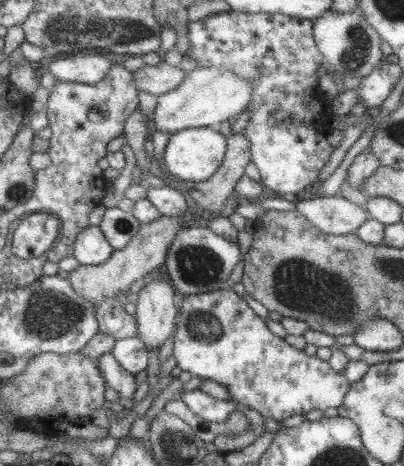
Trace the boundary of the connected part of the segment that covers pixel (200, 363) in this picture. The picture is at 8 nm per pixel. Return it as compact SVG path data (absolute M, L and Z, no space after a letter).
M222 287L220 289L215 289L208 293L198 293L188 295L185 294L177 299L177 314L175 315L175 331L171 335L172 345L173 345L173 356L176 360L177 366L182 371L189 371L192 376L198 376L202 379L210 379L223 385L228 393L229 398L232 398L235 402L242 404L243 406L248 406L249 408L258 411L258 413L263 417L271 417L274 421L280 423L286 417L290 415L304 415L312 409L319 409L324 411L328 407L337 408L344 399L346 392L349 388L349 381L343 374L335 372L327 361L320 360L315 355L308 356L302 350L296 350L290 345L286 344L284 340L276 335L273 335L268 328L266 328L265 319L256 316L252 309L246 304L240 296L231 290L229 287Z

